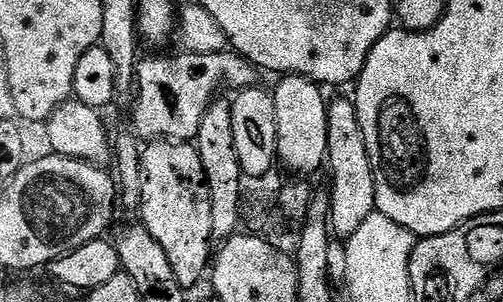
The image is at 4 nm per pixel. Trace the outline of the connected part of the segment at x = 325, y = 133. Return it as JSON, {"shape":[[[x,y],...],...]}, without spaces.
{"shape":[[[288,74],[278,79],[279,87],[273,90],[275,115],[277,116],[277,148],[275,153],[280,163],[284,162],[296,175],[311,176],[314,170],[323,170],[329,148],[329,124],[327,123],[328,99],[323,99],[324,91],[320,83],[310,82],[300,74]]]}

